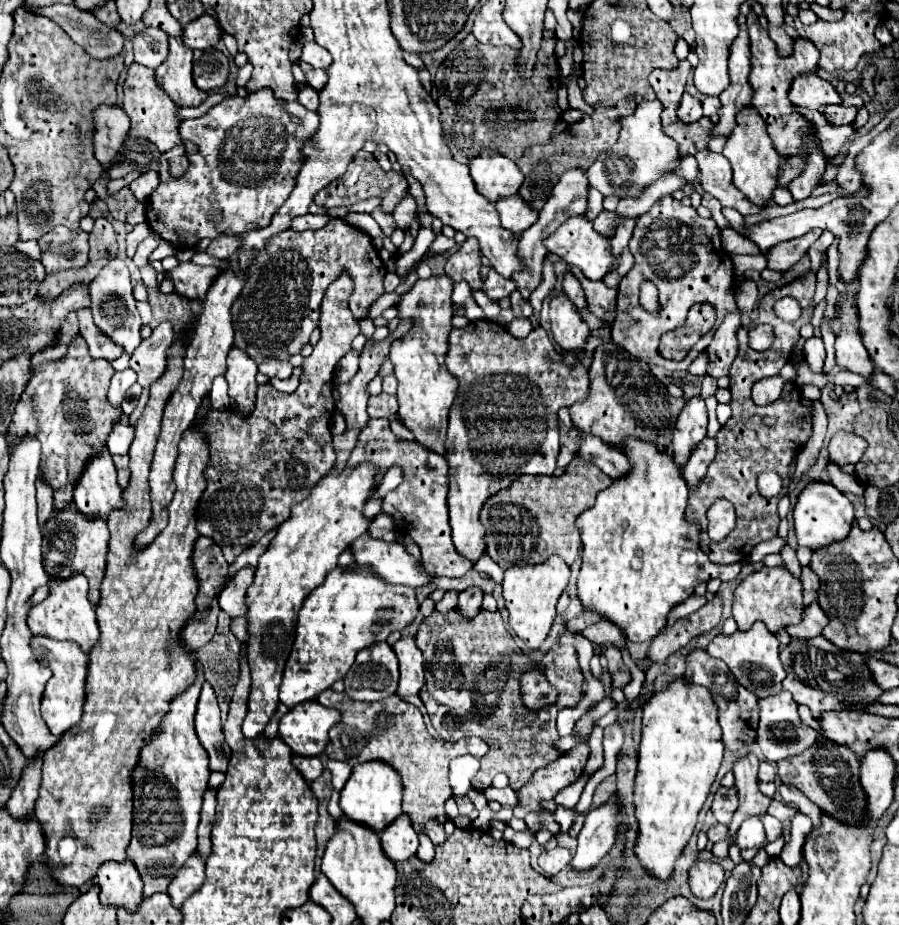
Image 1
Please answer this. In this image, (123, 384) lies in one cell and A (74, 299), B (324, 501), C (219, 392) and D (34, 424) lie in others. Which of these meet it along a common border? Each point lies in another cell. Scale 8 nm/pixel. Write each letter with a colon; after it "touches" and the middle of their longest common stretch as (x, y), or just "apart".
A: apart
B: apart
C: apart
D: touches (108, 391)

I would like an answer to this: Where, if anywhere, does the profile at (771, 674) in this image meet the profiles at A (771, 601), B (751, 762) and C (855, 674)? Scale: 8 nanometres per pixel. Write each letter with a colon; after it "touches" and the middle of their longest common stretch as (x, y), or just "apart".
A: touches (763, 623)
B: apart
C: touches (784, 670)

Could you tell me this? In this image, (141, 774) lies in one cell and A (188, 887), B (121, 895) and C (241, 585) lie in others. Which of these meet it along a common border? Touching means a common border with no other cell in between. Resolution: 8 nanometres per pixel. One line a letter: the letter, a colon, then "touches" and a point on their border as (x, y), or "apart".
A: touches (179, 870)
B: touches (138, 874)
C: apart

